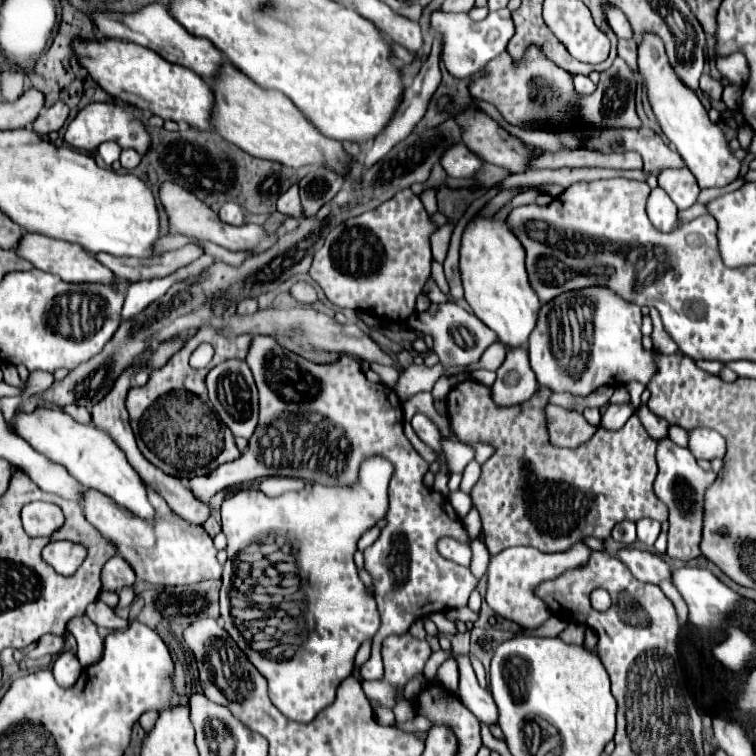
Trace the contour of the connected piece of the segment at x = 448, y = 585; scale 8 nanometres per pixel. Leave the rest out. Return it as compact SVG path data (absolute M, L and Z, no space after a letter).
M254 335L254 343L250 345L250 353L246 357L248 367L254 373L256 387L260 391L260 421L256 427L256 433L250 437L248 449L242 453L240 459L232 463L218 465L210 475L194 477L186 483L186 487L200 499L202 503L208 503L212 495L242 485L254 479L272 477L272 475L286 475L286 477L298 477L310 483L320 485L332 485L332 487L346 487L354 485L358 481L358 469L364 459L382 455L384 459L390 459L394 465L394 475L390 479L388 487L389 507L386 513L386 527L382 529L380 537L372 547L364 551L366 571L374 577L374 597L378 603L378 611L382 615L382 627L376 633L372 641L372 655L362 667L364 679L380 679L382 669L382 657L380 647L382 641L390 635L406 635L410 625L416 619L422 619L424 615L446 611L446 609L458 609L466 607L470 593L478 585L478 577L472 575L472 571L464 565L458 565L450 559L444 559L438 553L438 539L452 537L462 543L470 543L468 531L462 523L462 519L452 509L450 501L426 487L422 483L422 477L428 471L428 463L416 453L416 449L406 439L402 425L404 425L404 411L402 403L394 389L382 385L382 383L370 383L366 381L358 361L354 361L348 355L342 355L342 359L334 365L316 365L312 361L306 361L290 351L282 351L282 347L272 337Z

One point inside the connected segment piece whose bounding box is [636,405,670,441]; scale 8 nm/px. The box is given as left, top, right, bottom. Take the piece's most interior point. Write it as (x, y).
(658, 428)

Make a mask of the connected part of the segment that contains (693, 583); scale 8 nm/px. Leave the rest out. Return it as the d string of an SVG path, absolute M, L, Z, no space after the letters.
M682 567L672 571L672 583L682 593L688 609L690 609L690 621L692 625L706 629L706 631L720 631L724 627L724 617L728 617L734 609L734 605L740 603L740 595L726 587L718 577L714 577L708 569L698 567Z

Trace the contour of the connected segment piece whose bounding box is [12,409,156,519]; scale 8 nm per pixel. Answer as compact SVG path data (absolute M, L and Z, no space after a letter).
M36 409L34 413L18 413L14 415L12 423L16 433L24 441L28 441L38 453L46 455L54 463L62 463L70 471L70 475L74 475L74 479L78 479L84 487L108 495L118 505L126 507L142 519L156 517L142 479L138 477L138 473L134 473L130 463L126 461L126 455L104 431L96 429L94 425L82 425L60 409Z

